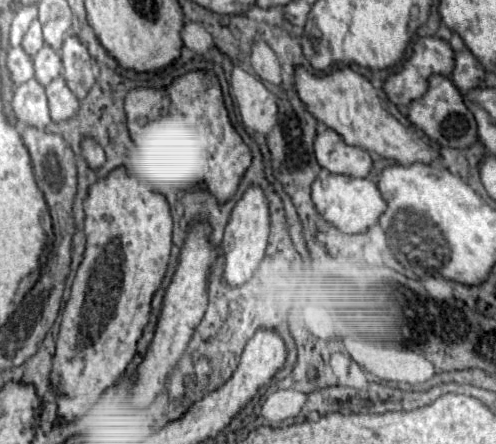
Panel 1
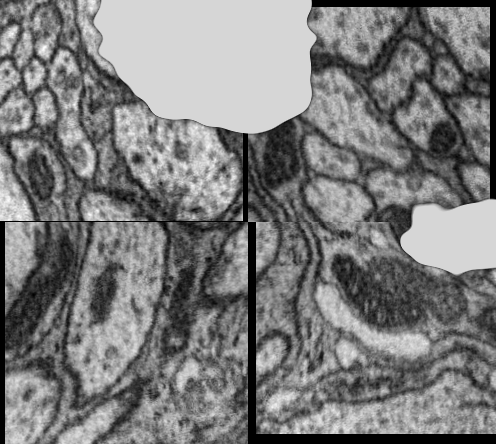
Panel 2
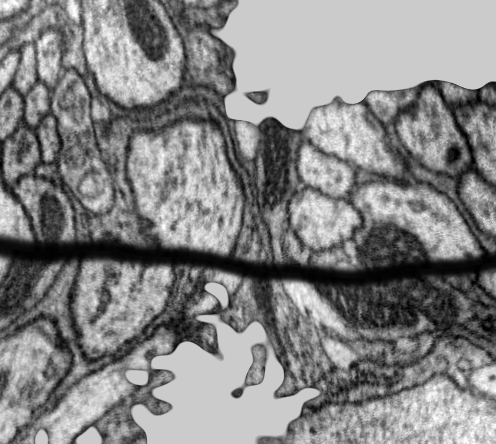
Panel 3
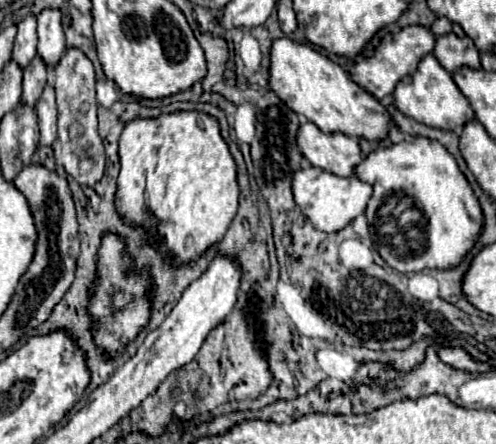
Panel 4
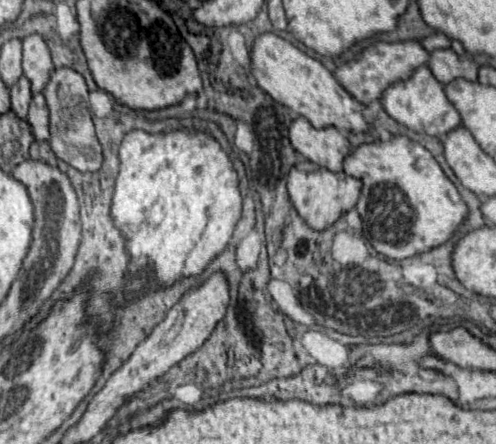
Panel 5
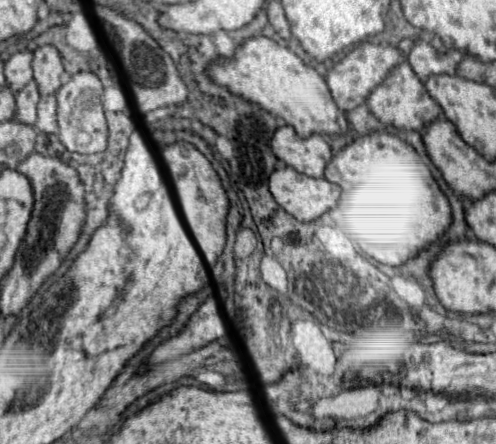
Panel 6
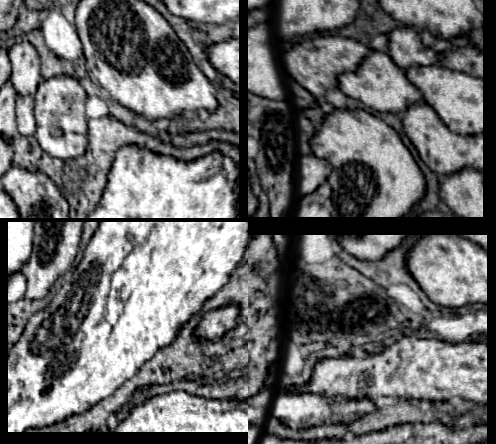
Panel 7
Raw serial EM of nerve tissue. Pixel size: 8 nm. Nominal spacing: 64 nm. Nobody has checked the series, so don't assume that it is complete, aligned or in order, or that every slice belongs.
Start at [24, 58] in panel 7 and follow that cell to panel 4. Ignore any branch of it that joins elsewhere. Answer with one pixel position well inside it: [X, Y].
[51, 42]

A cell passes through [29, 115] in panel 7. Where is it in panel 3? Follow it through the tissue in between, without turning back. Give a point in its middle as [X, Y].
[48, 137]

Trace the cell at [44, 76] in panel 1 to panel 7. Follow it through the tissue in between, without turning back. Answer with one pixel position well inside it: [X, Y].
[2, 112]

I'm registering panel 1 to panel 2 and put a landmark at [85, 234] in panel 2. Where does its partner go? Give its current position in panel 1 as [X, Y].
[84, 236]

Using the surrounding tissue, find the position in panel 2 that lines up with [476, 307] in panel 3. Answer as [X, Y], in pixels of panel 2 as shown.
[477, 298]

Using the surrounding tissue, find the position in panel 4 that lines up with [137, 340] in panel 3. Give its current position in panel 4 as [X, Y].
[131, 360]

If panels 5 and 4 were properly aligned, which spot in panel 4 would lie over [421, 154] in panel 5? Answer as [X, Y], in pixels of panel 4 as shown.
[430, 147]

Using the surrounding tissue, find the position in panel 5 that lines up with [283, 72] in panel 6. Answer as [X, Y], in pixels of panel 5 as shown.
[282, 63]

